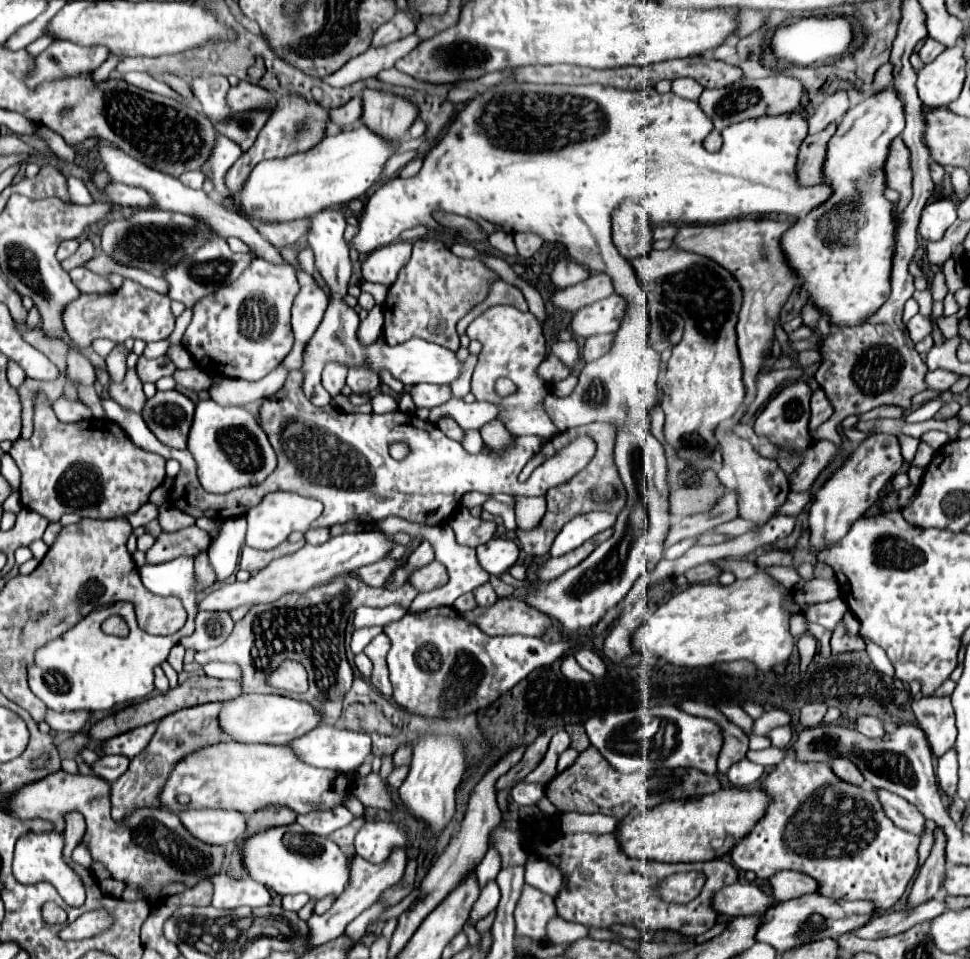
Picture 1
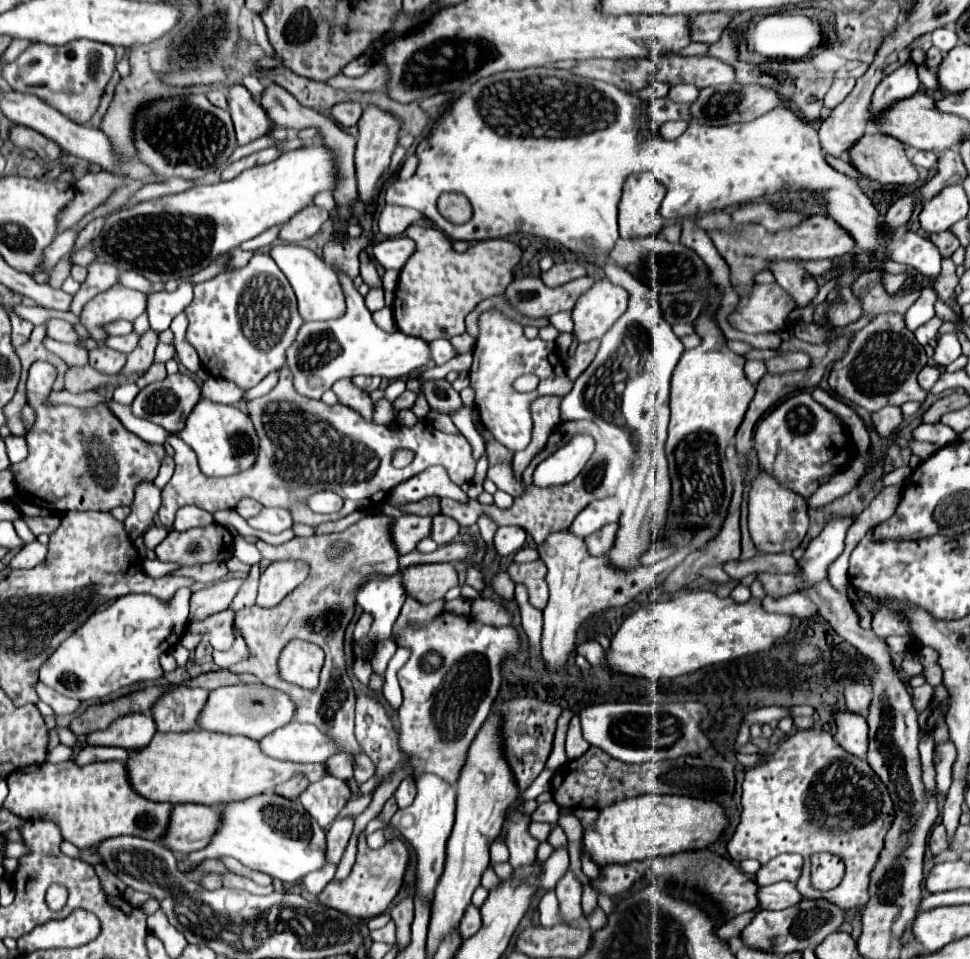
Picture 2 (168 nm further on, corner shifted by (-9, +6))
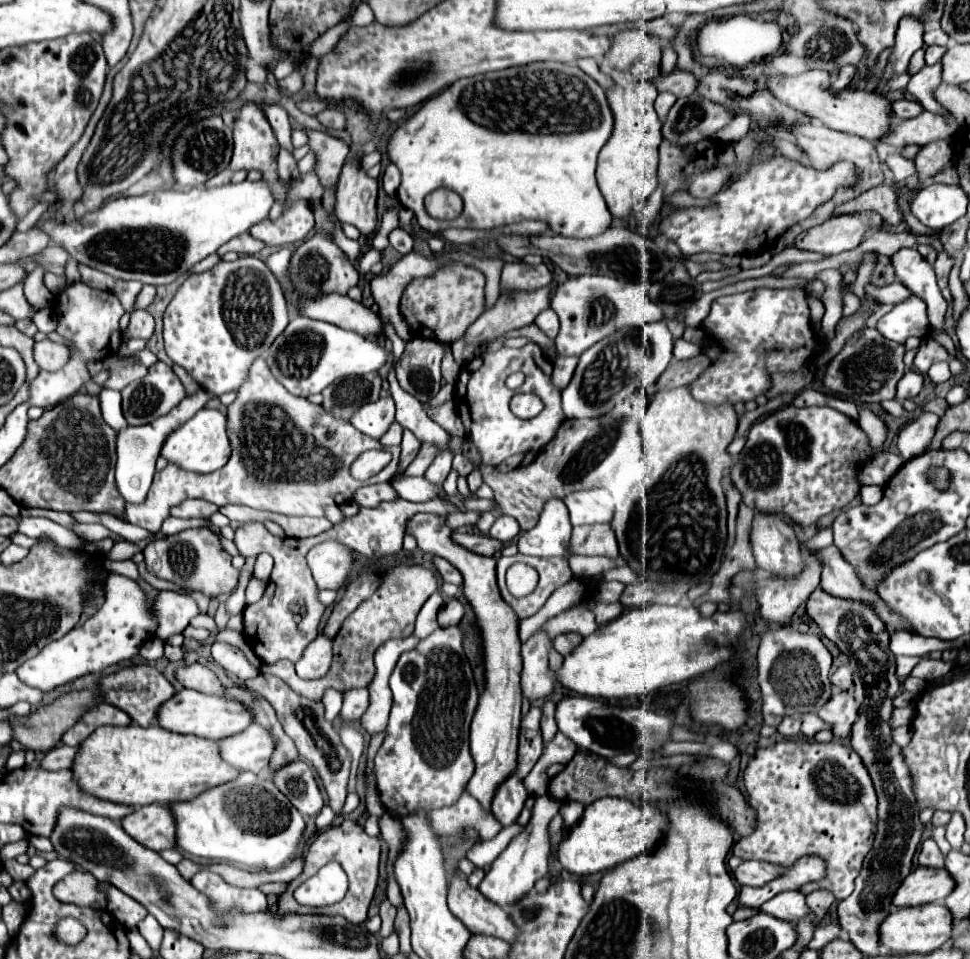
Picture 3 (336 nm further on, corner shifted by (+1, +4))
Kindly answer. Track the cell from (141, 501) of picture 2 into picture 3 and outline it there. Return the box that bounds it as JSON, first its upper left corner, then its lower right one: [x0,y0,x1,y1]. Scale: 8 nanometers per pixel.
[116,389,214,505]

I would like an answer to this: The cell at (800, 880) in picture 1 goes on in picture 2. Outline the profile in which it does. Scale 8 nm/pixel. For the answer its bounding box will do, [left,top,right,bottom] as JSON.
[756,853,802,887]

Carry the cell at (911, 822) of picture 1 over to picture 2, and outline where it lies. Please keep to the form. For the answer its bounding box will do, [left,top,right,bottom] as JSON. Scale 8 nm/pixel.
[928,823,950,857]

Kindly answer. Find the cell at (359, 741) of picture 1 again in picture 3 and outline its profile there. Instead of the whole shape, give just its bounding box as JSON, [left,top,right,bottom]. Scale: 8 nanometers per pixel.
[220,725,276,773]

